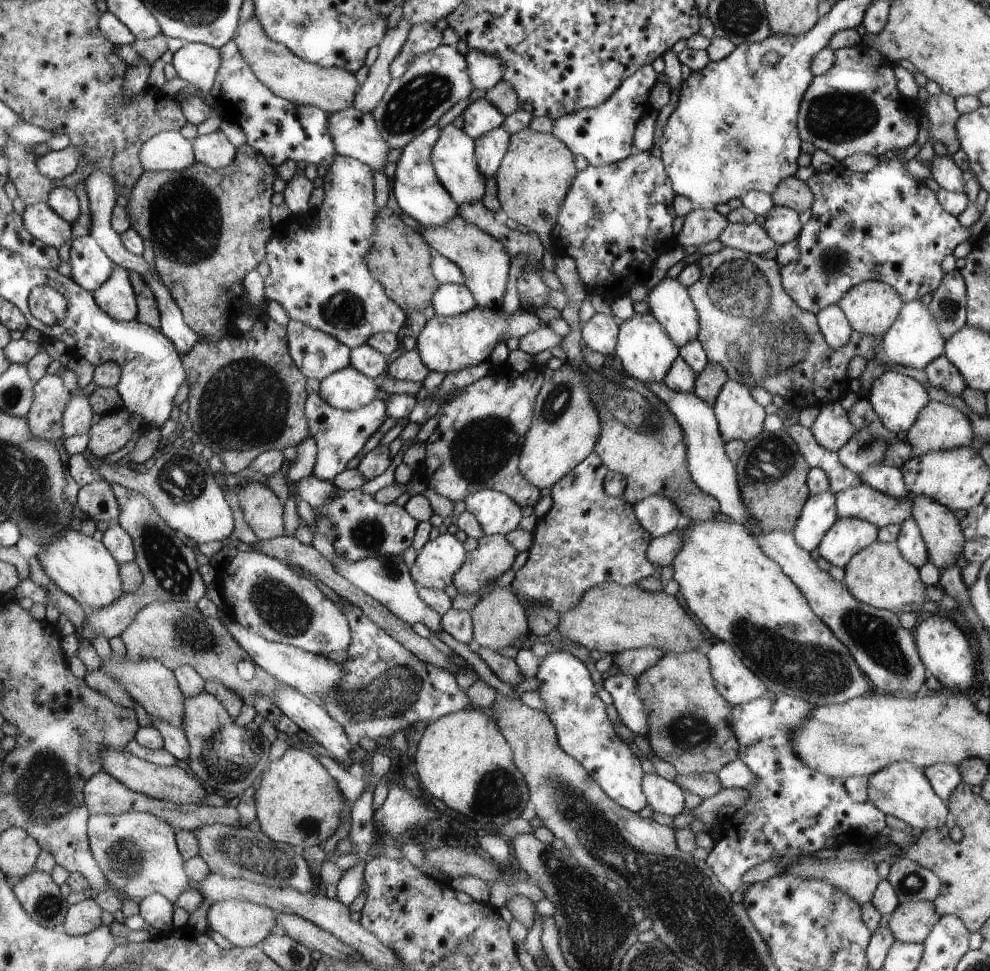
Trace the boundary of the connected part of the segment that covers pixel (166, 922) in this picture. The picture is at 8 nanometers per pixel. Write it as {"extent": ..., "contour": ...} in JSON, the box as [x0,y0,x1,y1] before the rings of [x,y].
{"extent":[139,893,175,935],"contour":[[[154,893],[144,898],[139,903],[139,914],[161,935],[166,935],[174,926],[172,924],[172,913],[175,906],[165,896]]]}

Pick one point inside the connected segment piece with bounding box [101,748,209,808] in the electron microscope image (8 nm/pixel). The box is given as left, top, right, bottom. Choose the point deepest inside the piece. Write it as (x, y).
(173, 784)

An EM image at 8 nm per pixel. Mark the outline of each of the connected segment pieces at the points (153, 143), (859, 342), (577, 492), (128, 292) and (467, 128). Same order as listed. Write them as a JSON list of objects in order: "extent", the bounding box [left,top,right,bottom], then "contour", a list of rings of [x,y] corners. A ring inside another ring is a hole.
[{"extent":[139,131,195,172],"contour":[[[179,131],[160,132],[148,138],[139,157],[145,172],[184,170],[195,162],[192,141]]]},{"extent":[688,247,888,407],"contour":[[[730,247],[721,248],[715,254],[704,255],[697,262],[702,270],[702,278],[688,287],[692,303],[699,312],[699,336],[697,340],[702,344],[709,362],[722,366],[728,378],[754,388],[764,388],[772,395],[778,395],[784,402],[794,407],[821,407],[830,400],[840,400],[848,392],[850,380],[846,370],[855,356],[864,358],[866,369],[859,377],[860,399],[870,396],[870,388],[888,366],[882,366],[878,360],[870,360],[872,348],[876,346],[876,338],[872,335],[854,333],[850,343],[840,350],[832,350],[826,344],[818,329],[816,316],[805,312],[786,294],[781,284],[780,266],[774,259],[754,256],[747,252]]]},{"extent":[509,452,660,612],"contour":[[[595,452],[584,458],[571,473],[552,486],[553,504],[543,520],[538,520],[532,532],[532,544],[528,549],[528,561],[516,572],[509,590],[527,607],[528,604],[546,604],[555,612],[568,612],[576,606],[586,590],[604,582],[616,582],[623,586],[638,583],[642,578],[660,578],[660,572],[646,558],[649,543],[644,540],[646,530],[639,524],[635,508],[628,498],[611,496],[603,483],[608,468]]]},{"extent":[94,266,139,322],"contour":[[[117,266],[111,278],[94,290],[96,303],[111,318],[122,322],[134,321],[139,316],[138,296],[131,283],[131,274]]]},{"extent":[462,98,505,140],"contour":[[[486,98],[472,102],[464,110],[462,118],[464,118],[464,132],[474,140],[500,128],[505,120],[505,117],[498,112],[498,108],[490,104]]]}]

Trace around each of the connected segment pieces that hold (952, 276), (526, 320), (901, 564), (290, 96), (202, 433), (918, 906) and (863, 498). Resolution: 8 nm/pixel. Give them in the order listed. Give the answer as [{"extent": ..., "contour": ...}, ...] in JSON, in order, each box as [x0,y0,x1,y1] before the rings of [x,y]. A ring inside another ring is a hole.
[{"extent":[928,269,967,340],"contour":[[[958,269],[945,274],[940,286],[932,293],[928,310],[938,322],[944,340],[952,338],[966,325],[967,300],[964,278]]]},{"extent":[415,306,544,375],"contour":[[[476,306],[474,310],[458,316],[435,315],[428,320],[416,338],[415,350],[419,351],[420,358],[428,370],[448,375],[451,372],[459,372],[462,368],[484,363],[490,352],[494,351],[494,346],[498,344],[500,338],[505,342],[512,337],[524,338],[526,334],[544,325],[536,313],[522,308],[508,316],[503,309],[486,310]]]},{"extent":[843,541,927,615],"contour":[[[875,541],[846,564],[844,573],[843,584],[862,604],[899,615],[905,612],[918,613],[924,604],[927,587],[920,580],[919,570],[900,554],[896,544]]]},{"extent":[233,15,358,115],"contour":[[[253,15],[245,22],[240,21],[239,26],[236,26],[233,41],[260,82],[263,82],[264,86],[279,98],[295,104],[316,106],[330,115],[352,107],[358,90],[354,73],[337,67],[320,67],[300,59],[284,44],[268,38],[264,26],[258,22],[258,16]]]},{"extent":[183,317,311,474],"contour":[[[269,317],[255,320],[246,334],[238,330],[228,331],[220,342],[196,342],[188,354],[183,356],[184,370],[187,370],[189,427],[195,433],[195,440],[220,457],[223,471],[236,474],[250,466],[260,454],[270,450],[283,451],[296,447],[311,437],[310,424],[304,418],[306,402],[306,376],[291,358],[287,344],[287,328],[275,323]]]},{"extent":[888,902,939,943],"contour":[[[933,902],[900,903],[890,914],[888,927],[895,939],[906,943],[922,943],[939,920]]]},{"extent":[835,484,912,529],"contour":[[[860,484],[856,488],[848,488],[847,490],[835,493],[835,506],[837,518],[860,518],[874,524],[878,529],[888,526],[888,524],[902,524],[912,517],[912,495],[908,498],[892,498],[884,492],[878,492],[874,488],[866,484]]]}]

